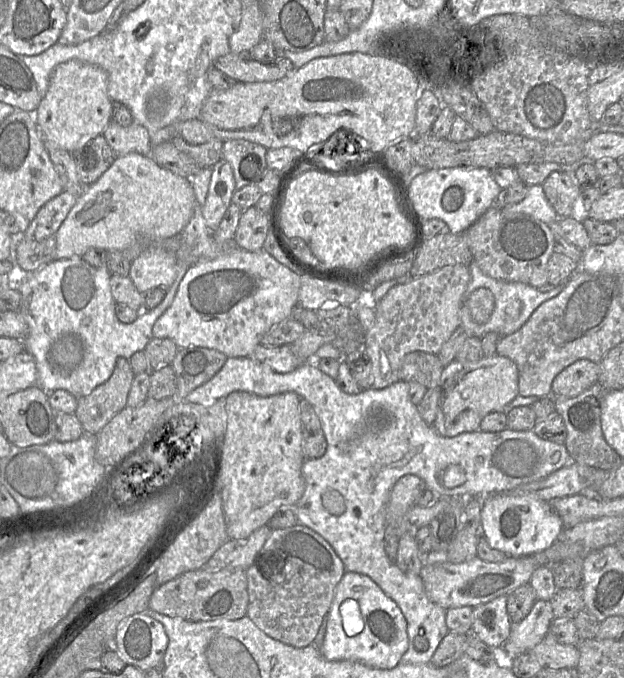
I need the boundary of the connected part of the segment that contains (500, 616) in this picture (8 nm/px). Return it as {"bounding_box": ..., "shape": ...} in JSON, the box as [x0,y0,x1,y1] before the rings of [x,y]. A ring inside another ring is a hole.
{"bounding_box":[471,596,512,650],"shape":[[[500,596],[473,608],[471,633],[497,650],[502,649],[512,629],[506,599]]]}

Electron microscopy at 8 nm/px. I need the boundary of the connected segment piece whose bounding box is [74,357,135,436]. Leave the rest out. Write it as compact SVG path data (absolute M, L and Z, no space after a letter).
M124 357L116 361L110 378L97 386L89 395L78 399L75 416L85 434L95 436L122 409L127 406L127 398L135 373Z

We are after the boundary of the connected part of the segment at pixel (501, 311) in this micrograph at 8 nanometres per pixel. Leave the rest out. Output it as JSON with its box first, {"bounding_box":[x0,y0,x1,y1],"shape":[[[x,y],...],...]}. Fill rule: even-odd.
{"bounding_box":[459,262,565,338],"shape":[[[475,262],[468,265],[471,280],[467,288],[467,293],[477,289],[489,289],[495,300],[494,310],[489,319],[484,323],[475,322],[466,306],[462,306],[460,310],[460,327],[459,329],[465,331],[468,336],[480,338],[481,336],[495,332],[500,336],[508,335],[519,330],[529,319],[531,314],[546,300],[556,296],[565,285],[553,287],[547,285],[546,287],[536,289],[533,286],[523,282],[506,282],[495,279],[486,275]]]}

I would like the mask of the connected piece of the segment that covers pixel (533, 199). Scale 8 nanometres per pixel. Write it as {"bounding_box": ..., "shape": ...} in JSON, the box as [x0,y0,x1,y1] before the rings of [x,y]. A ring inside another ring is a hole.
{"bounding_box":[498,185,558,226],"shape":[[[542,185],[528,187],[525,197],[519,203],[498,207],[502,210],[530,215],[548,226],[558,219],[555,210],[545,196]]]}

